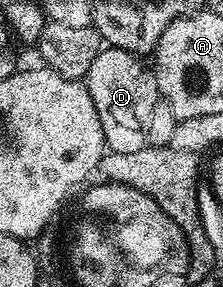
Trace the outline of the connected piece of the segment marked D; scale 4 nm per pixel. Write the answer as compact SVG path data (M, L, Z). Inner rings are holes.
M104 47L97 59L93 59L93 67L89 67L85 78L93 107L97 107L97 115L103 124L106 148L113 153L148 148L149 121L160 99L159 84L154 72L139 61L142 60L134 53Z

